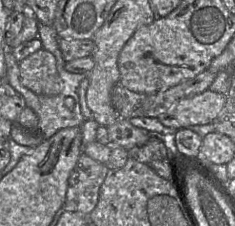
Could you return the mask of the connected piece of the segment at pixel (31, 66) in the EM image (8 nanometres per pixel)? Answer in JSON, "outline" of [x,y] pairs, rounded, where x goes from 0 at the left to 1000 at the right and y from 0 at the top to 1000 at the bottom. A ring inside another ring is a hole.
{"outline":[[[187,212],[81,274],[85,358],[157,420],[238,425],[264,398],[264,358],[234,248]]]}

